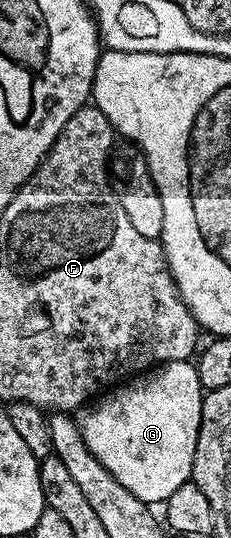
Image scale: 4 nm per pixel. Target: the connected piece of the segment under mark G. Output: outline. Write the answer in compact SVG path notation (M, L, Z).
M190 361L163 363L151 370L148 377L135 378L133 383L134 387L119 386L118 395L103 394L98 401L102 403L95 402L94 411L83 410L76 422L84 445L88 445L88 449L104 465L104 469L108 469L108 473L112 473L112 477L116 477L116 481L120 481L120 485L128 489L128 493L136 493L136 497L140 497L140 501L145 503L162 505L168 497L172 497L172 493L176 493L176 489L180 489L180 485L191 482L192 479L190 464L196 453L200 418L198 368Z

